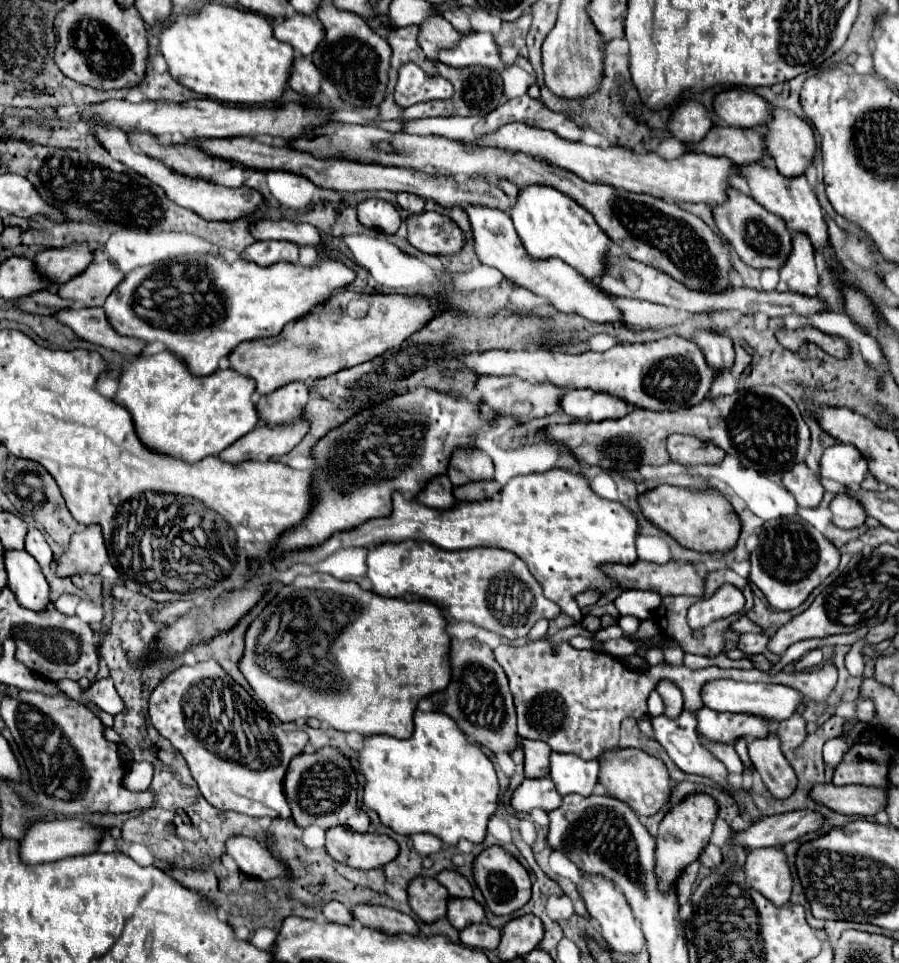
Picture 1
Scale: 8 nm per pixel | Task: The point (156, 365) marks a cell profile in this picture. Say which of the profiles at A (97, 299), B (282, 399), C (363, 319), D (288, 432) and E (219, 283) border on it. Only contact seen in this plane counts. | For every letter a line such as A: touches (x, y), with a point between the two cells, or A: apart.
A: apart
B: touches (256, 412)
C: touches (248, 377)
D: touches (238, 439)
E: touches (188, 368)

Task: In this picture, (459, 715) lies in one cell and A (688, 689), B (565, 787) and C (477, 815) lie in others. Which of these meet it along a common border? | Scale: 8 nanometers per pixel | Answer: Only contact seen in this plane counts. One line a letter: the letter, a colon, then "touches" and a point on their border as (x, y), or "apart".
A: touches (509, 690)
B: apart
C: touches (453, 722)

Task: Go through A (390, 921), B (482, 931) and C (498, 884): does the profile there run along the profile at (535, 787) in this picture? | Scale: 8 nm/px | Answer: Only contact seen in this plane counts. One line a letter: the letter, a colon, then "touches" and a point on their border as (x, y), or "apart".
A: apart
B: apart
C: apart

